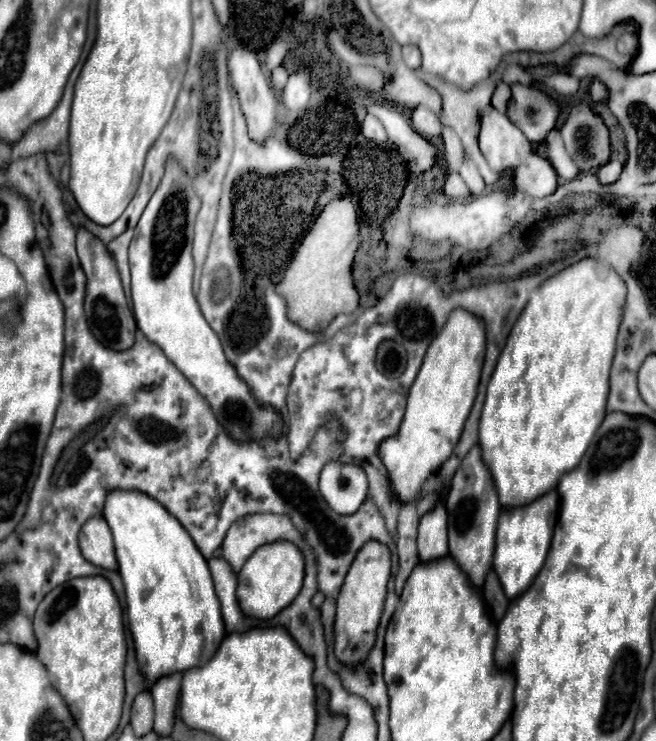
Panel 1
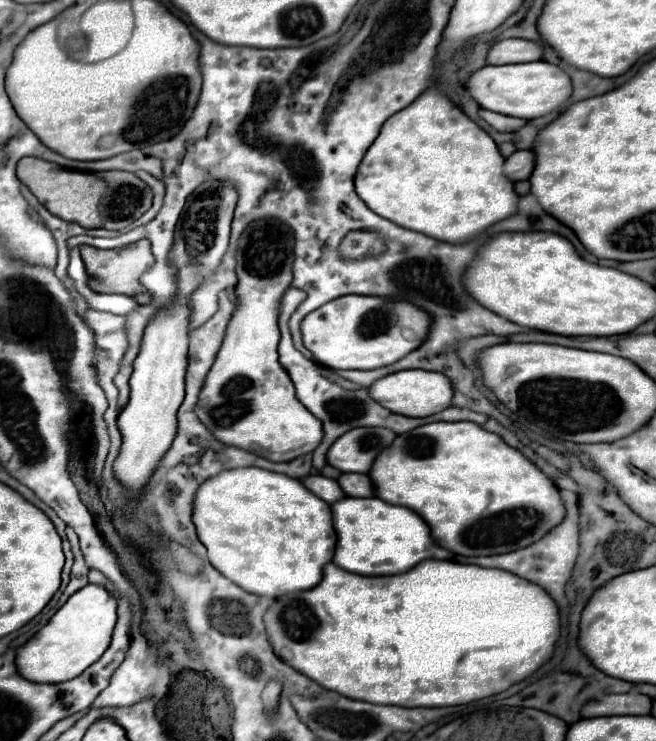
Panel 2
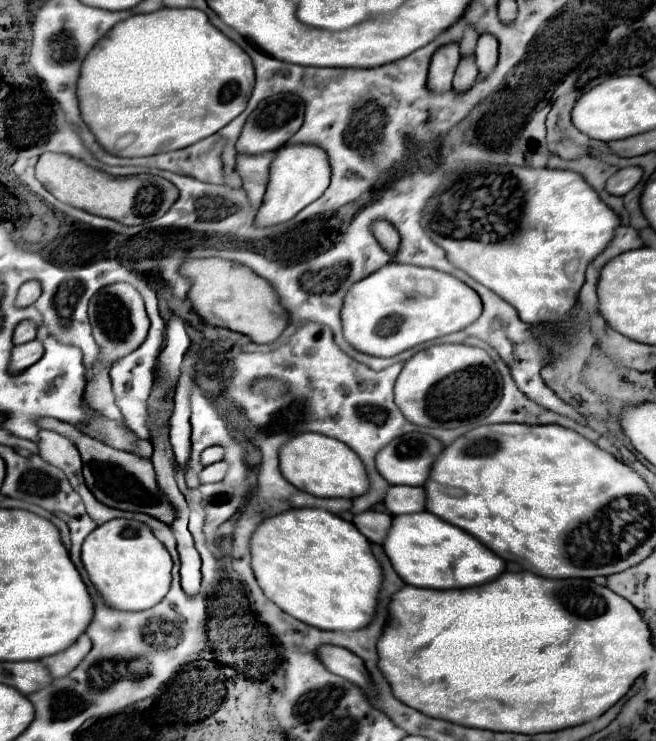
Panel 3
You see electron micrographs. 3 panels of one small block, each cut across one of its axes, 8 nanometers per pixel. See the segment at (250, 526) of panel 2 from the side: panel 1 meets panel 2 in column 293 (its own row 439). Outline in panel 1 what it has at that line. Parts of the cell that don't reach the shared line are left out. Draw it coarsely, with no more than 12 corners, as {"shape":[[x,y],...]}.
{"shape":[[544,280],[478,424],[502,508],[554,490],[606,416],[626,286]]}

